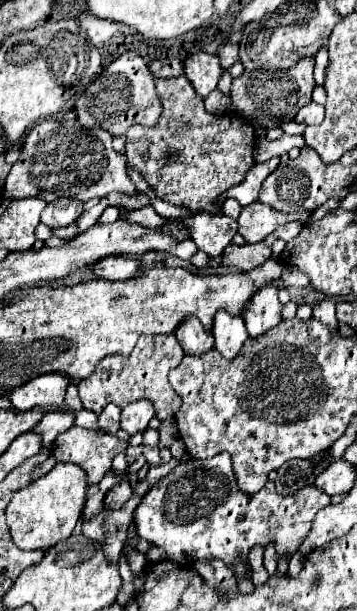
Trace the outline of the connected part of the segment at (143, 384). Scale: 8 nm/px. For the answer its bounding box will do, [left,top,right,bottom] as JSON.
[76,335,184,421]

